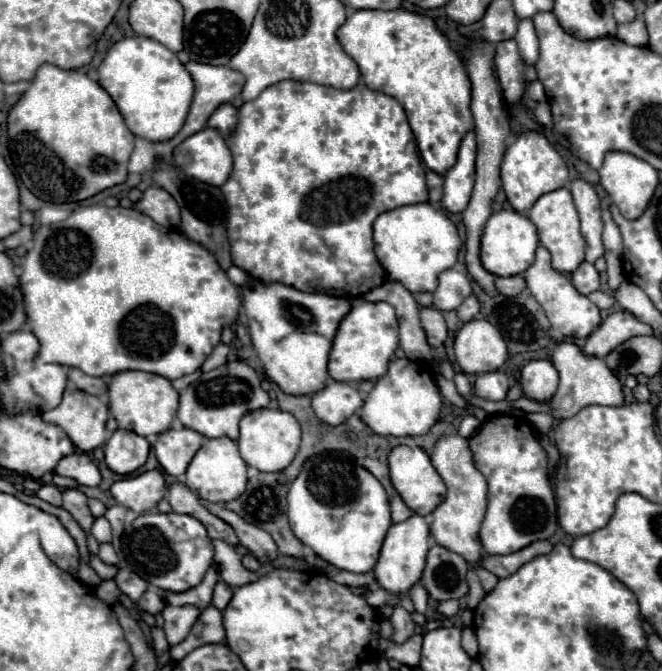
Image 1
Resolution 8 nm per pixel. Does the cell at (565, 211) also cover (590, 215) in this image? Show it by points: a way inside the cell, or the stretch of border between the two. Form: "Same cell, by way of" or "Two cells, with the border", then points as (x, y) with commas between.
Two cells, with the border (568, 187), (573, 195), (580, 218), (580, 231), (585, 243), (585, 261)

